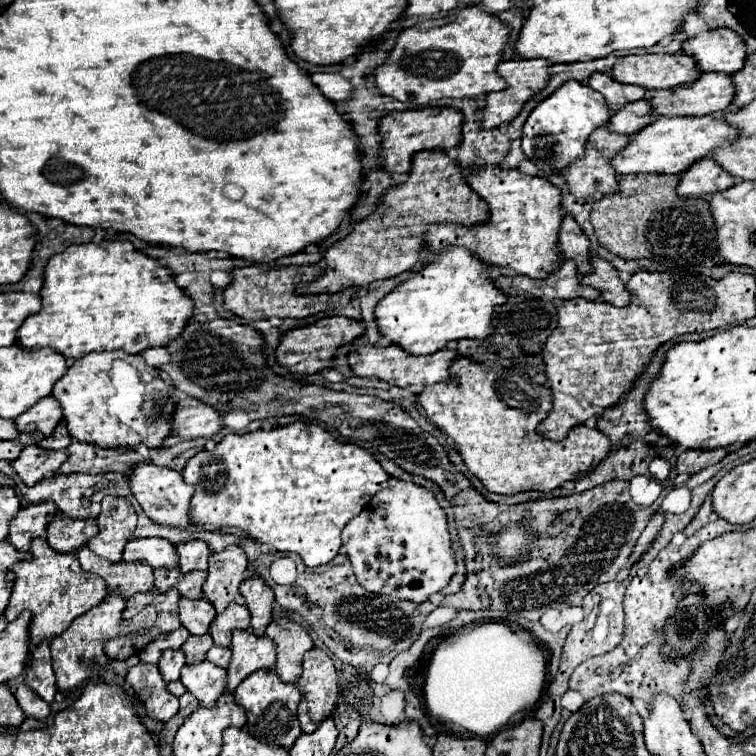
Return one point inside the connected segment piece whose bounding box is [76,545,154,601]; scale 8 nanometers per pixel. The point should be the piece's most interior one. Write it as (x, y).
(125, 580)

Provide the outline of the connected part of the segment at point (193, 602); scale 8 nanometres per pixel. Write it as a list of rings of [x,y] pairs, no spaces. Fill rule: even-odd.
[[[180,599],[180,623],[192,635],[206,635],[212,619],[216,617],[214,607],[204,599]]]

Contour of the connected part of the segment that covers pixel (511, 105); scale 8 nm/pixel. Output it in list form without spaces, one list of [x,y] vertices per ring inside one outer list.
[[[512,59],[512,61],[502,61],[498,65],[498,73],[506,81],[506,89],[486,95],[486,101],[484,101],[484,107],[482,107],[482,121],[480,121],[480,125],[484,129],[494,129],[494,127],[498,127],[502,123],[512,121],[518,115],[518,111],[522,109],[522,105],[534,93],[538,93],[546,85],[546,81],[550,77],[548,75],[548,65],[552,65],[552,63],[548,63],[544,59],[530,59],[530,61],[526,61],[526,59]]]

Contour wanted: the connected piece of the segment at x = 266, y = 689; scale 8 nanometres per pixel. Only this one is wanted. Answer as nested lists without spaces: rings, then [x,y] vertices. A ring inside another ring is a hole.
[[[256,671],[248,675],[234,691],[236,703],[246,709],[248,723],[244,729],[260,743],[274,743],[278,747],[290,749],[298,735],[302,733],[298,717],[296,717],[296,707],[300,701],[300,691],[290,683],[280,681],[274,671]]]

